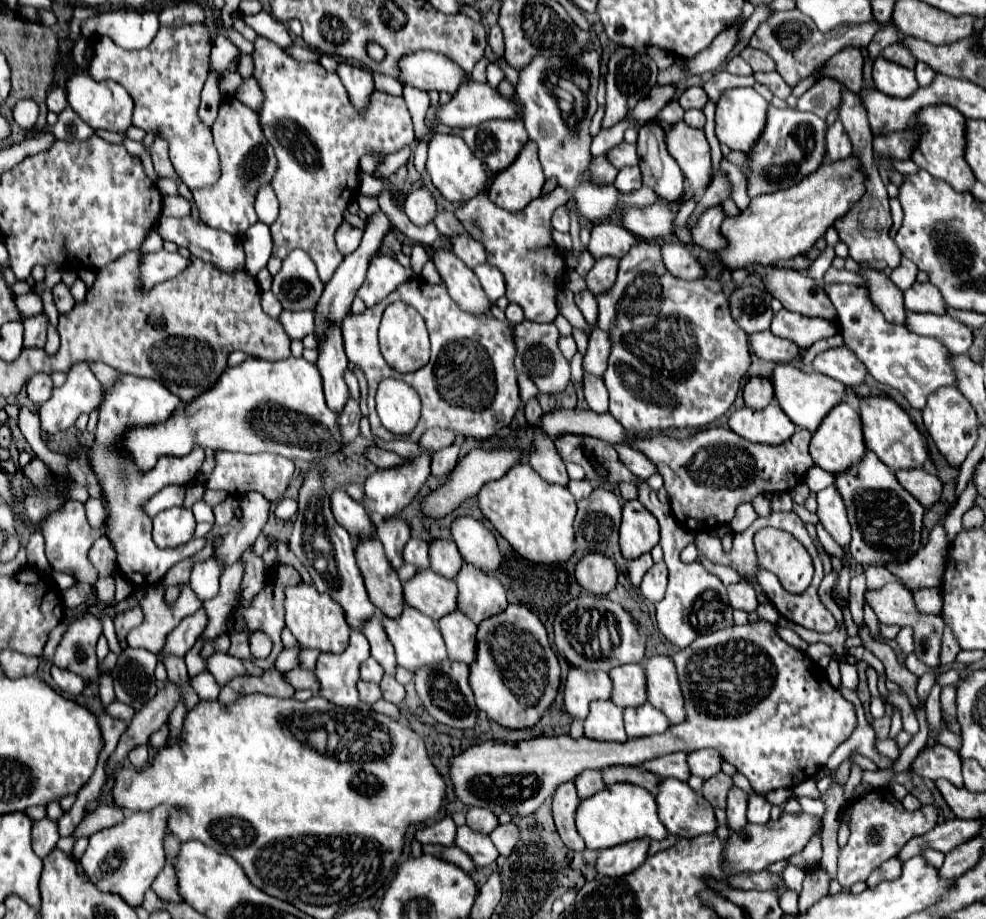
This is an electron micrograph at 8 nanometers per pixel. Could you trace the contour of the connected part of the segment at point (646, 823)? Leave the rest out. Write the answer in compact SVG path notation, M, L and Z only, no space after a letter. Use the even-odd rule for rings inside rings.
M616 783L600 793L584 799L576 811L576 829L582 835L588 849L600 851L614 845L622 845L634 839L664 839L668 837L666 827L658 819L656 799L650 791L630 783Z

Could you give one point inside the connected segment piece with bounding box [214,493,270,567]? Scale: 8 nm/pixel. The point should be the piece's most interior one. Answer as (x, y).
(255, 508)

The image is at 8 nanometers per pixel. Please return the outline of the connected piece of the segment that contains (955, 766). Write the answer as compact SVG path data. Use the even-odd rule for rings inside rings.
M944 745L926 747L918 753L918 757L912 761L912 771L920 777L926 777L930 781L936 779L948 779L956 787L962 787L962 761L956 751Z

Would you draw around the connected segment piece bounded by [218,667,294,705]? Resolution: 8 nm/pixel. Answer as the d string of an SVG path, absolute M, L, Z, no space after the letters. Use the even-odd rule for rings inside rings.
M276 667L266 669L262 675L244 675L244 677L234 677L228 681L228 685L222 687L220 691L220 703L230 703L236 701L244 693L264 693L280 699L294 697L294 687L286 681L284 673L280 673Z

